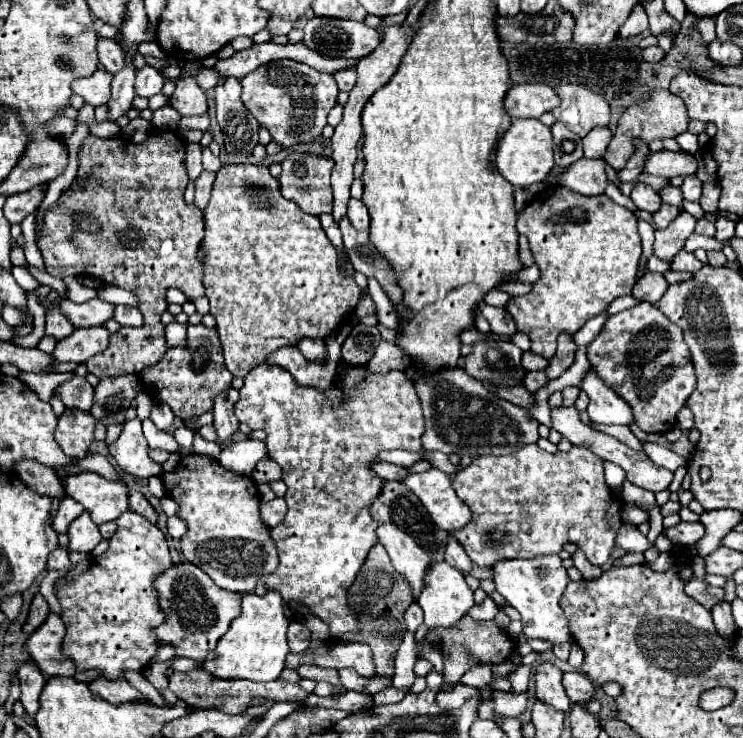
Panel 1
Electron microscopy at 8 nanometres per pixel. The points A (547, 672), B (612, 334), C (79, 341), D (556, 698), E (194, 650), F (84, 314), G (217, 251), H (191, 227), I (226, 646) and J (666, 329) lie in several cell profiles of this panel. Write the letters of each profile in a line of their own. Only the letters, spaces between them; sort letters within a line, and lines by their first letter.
A D
B J
C
E
F
G
H
I

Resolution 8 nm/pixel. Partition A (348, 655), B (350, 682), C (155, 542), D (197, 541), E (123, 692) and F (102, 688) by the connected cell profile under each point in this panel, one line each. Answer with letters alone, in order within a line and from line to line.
A
B
C
D
E F

